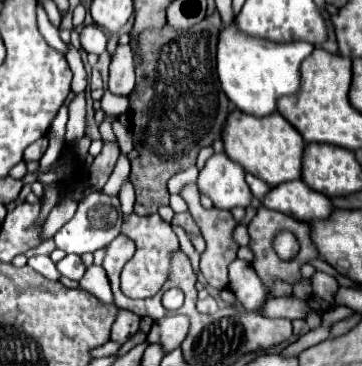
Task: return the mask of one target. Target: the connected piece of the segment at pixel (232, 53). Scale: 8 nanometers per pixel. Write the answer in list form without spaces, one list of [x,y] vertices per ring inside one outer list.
[[[233,25],[219,33],[219,47],[217,47],[217,75],[221,89],[229,97],[229,101],[255,117],[267,117],[277,111],[277,101],[283,95],[295,95],[301,89],[301,63],[305,57],[313,53],[311,43],[265,43],[265,39],[245,39]]]

